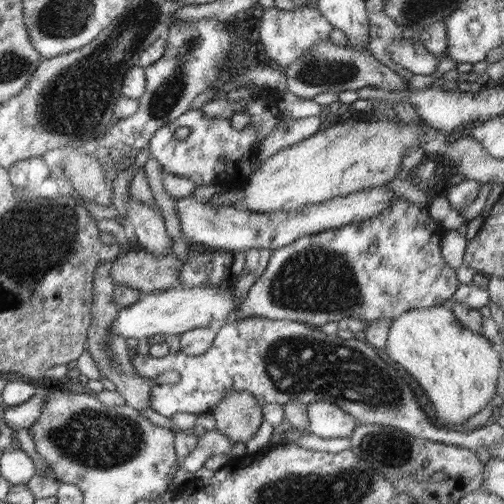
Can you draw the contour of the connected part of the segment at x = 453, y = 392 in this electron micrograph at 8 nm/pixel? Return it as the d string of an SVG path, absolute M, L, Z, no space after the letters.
M448 306L415 308L404 312L390 325L385 347L390 358L418 381L431 400L436 416L442 422L448 422L448 426L464 426L470 416L480 412L488 403L497 402L496 383L502 371L500 349L485 336L462 326Z

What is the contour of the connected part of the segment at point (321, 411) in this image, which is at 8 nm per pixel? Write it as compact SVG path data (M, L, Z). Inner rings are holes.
M331 402L308 403L309 430L324 439L349 438L360 424L338 405Z

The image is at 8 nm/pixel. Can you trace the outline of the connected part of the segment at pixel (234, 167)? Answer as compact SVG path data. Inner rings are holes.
M188 109L176 120L159 128L150 139L149 146L150 154L160 163L164 173L186 178L196 187L214 184L223 191L242 189L250 179L252 172L262 164L258 159L258 129L254 123L250 122L246 127L236 130L232 127L229 118L210 118L202 109ZM182 126L189 128L190 134L184 140L178 140L175 136L176 128L182 128Z

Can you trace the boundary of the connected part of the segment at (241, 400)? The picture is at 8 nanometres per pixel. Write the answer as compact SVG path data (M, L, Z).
M234 391L220 399L211 415L221 434L235 444L246 444L265 420L262 406L250 392Z

